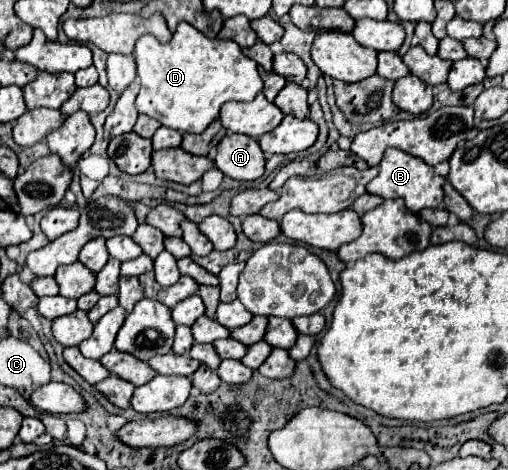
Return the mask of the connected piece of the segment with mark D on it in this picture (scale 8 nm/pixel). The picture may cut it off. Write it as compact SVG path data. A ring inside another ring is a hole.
M181 22L177 26L173 38L167 44L161 44L155 36L149 36L149 34L141 36L135 44L133 56L137 62L137 74L141 80L137 110L141 114L147 114L149 118L159 120L163 126L179 130L183 134L205 130L219 116L219 108L225 102L231 102L231 100L251 102L263 88L255 60L249 60L247 56L243 56L241 48L233 40L207 38L187 22Z

